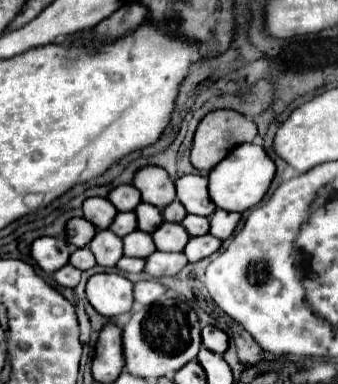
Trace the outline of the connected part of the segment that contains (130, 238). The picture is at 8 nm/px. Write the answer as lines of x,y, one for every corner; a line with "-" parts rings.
135,231
135,233
129,233
125,239
123,239
123,253
127,257
149,257
151,253
155,253
157,247
153,243
153,237
143,233
143,231

